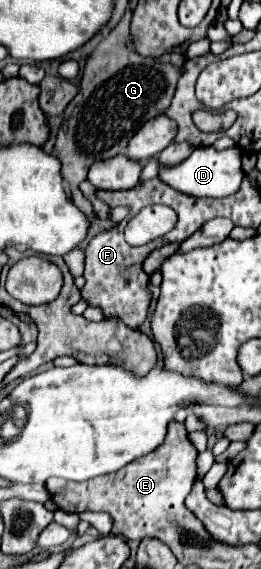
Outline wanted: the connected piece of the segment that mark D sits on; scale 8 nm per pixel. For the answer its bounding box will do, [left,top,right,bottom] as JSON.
[159,146,245,198]

